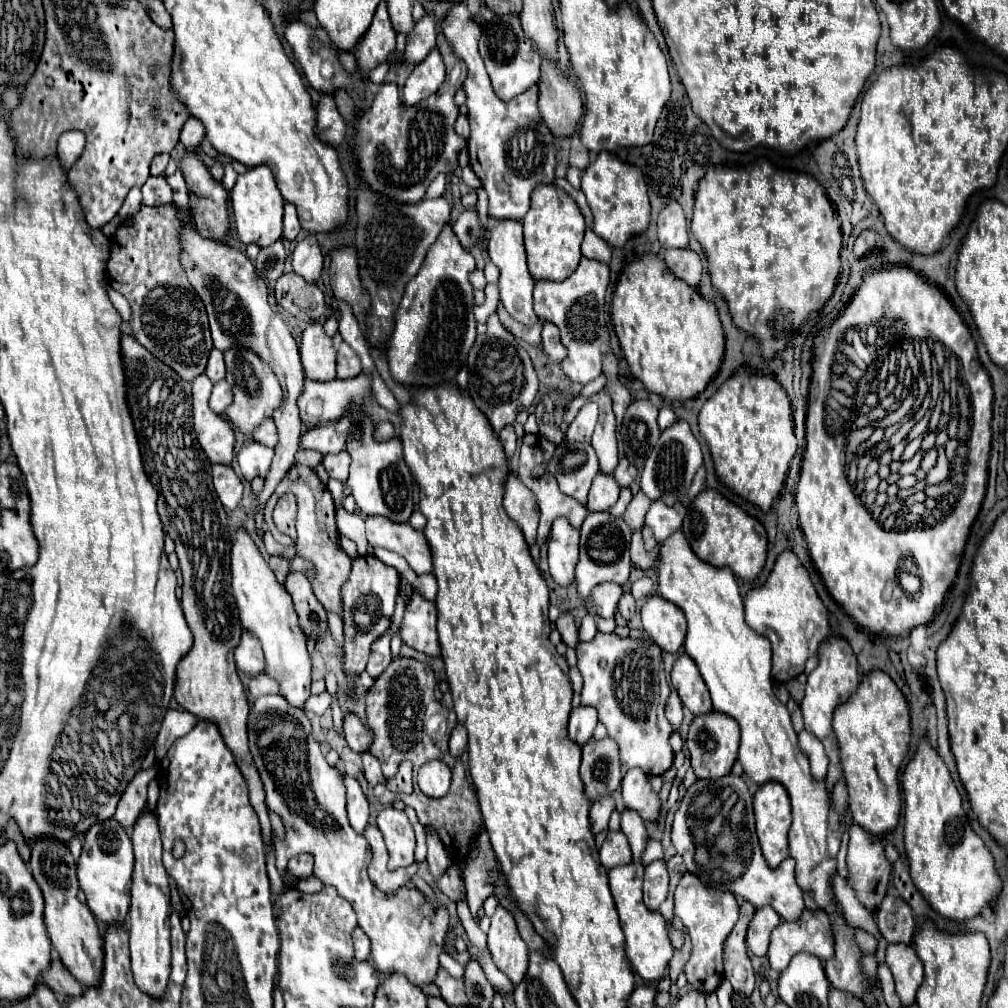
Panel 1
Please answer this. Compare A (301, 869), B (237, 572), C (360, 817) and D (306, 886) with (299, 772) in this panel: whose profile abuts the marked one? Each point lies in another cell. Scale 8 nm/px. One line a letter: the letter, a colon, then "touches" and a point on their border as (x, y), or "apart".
A: touches (304, 853)
B: touches (290, 703)
C: touches (346, 811)
D: touches (318, 878)

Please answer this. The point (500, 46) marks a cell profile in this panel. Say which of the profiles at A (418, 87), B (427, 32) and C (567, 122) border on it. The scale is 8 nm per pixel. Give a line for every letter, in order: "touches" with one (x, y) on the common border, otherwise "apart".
A: apart
B: apart
C: touches (540, 71)

